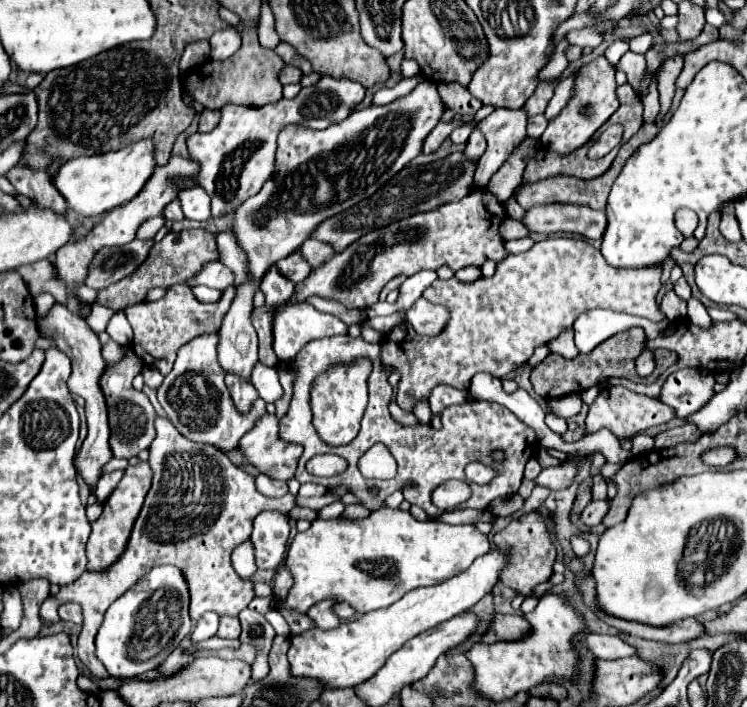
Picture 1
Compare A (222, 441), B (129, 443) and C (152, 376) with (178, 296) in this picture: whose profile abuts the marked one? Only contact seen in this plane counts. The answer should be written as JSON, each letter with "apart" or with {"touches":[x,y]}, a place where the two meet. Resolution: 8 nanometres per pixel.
{"A":{"touches":[183,344]},"B":{"touches":[136,354]},"C":{"touches":[155,368]}}

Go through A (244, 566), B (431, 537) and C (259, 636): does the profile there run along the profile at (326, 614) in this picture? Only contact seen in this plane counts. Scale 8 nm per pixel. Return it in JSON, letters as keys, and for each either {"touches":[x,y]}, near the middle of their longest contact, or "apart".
{"A":"apart","B":{"touches":[320,601]},"C":"apart"}

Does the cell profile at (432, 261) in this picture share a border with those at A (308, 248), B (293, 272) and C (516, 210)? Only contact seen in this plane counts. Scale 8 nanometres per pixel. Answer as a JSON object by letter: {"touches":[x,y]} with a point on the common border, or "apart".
{"A":{"touches":[324,261]},"B":{"touches":[304,278]},"C":{"touches":[505,210]}}

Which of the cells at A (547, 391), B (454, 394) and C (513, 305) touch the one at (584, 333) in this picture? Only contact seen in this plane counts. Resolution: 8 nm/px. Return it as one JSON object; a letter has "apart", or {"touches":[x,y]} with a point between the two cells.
{"A":{"touches":[618,333]},"B":"apart","C":{"touches":[617,311]}}

